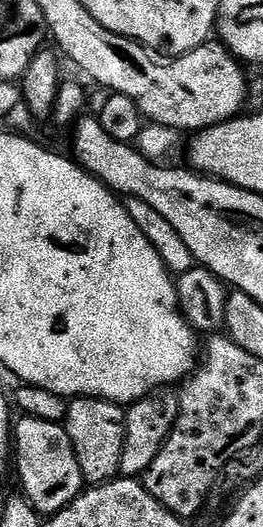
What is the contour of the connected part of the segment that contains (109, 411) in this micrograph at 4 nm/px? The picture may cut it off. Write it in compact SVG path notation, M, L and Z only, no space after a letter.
M84 396L69 401L64 427L72 442L76 462L80 462L82 479L87 485L107 484L121 473L120 458L124 450L126 433L126 408L110 400Z

